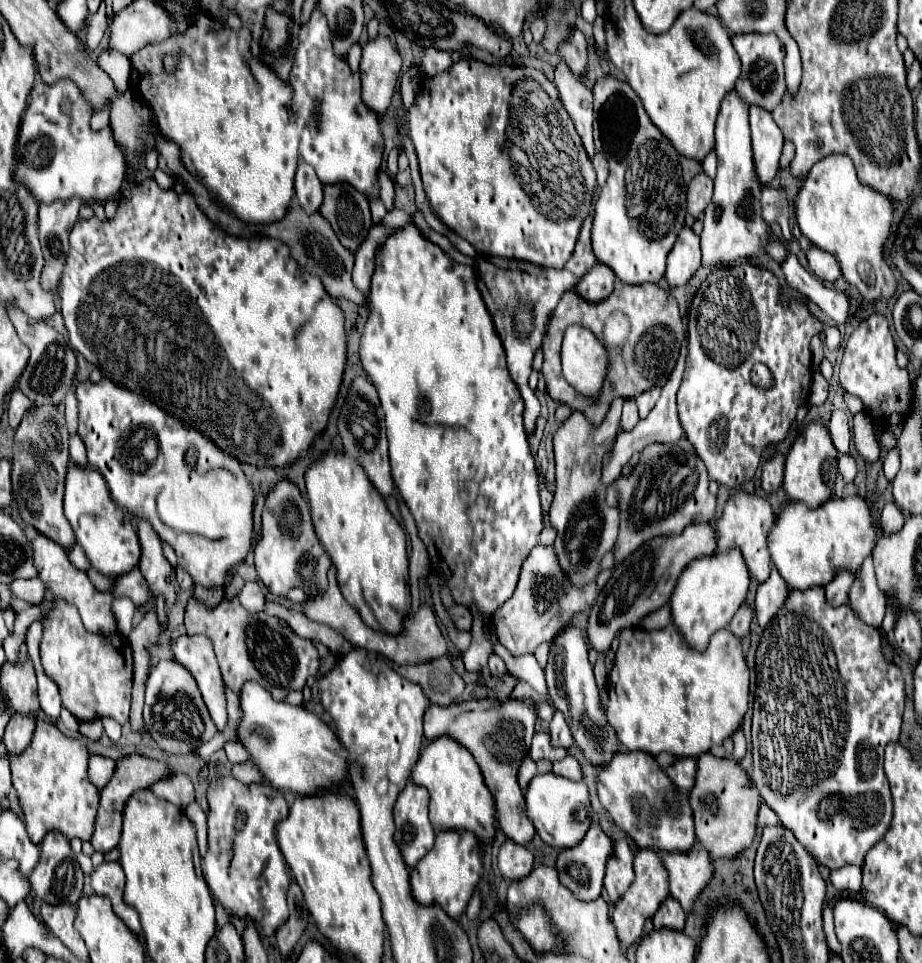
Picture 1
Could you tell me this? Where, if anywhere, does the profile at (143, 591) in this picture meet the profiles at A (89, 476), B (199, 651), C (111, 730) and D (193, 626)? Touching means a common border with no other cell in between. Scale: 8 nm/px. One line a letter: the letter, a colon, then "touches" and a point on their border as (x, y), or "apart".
A: touches (126, 572)
B: apart
C: apart
D: apart

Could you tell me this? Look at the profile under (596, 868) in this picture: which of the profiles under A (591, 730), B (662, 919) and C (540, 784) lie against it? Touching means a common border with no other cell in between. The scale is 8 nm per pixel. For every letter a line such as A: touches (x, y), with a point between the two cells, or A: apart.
A: apart
B: apart
C: touches (580, 840)

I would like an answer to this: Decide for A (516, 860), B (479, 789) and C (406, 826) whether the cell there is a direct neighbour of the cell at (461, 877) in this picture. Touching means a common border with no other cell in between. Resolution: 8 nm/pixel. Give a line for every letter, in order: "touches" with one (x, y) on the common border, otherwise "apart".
A: apart
B: touches (465, 830)
C: touches (425, 853)

